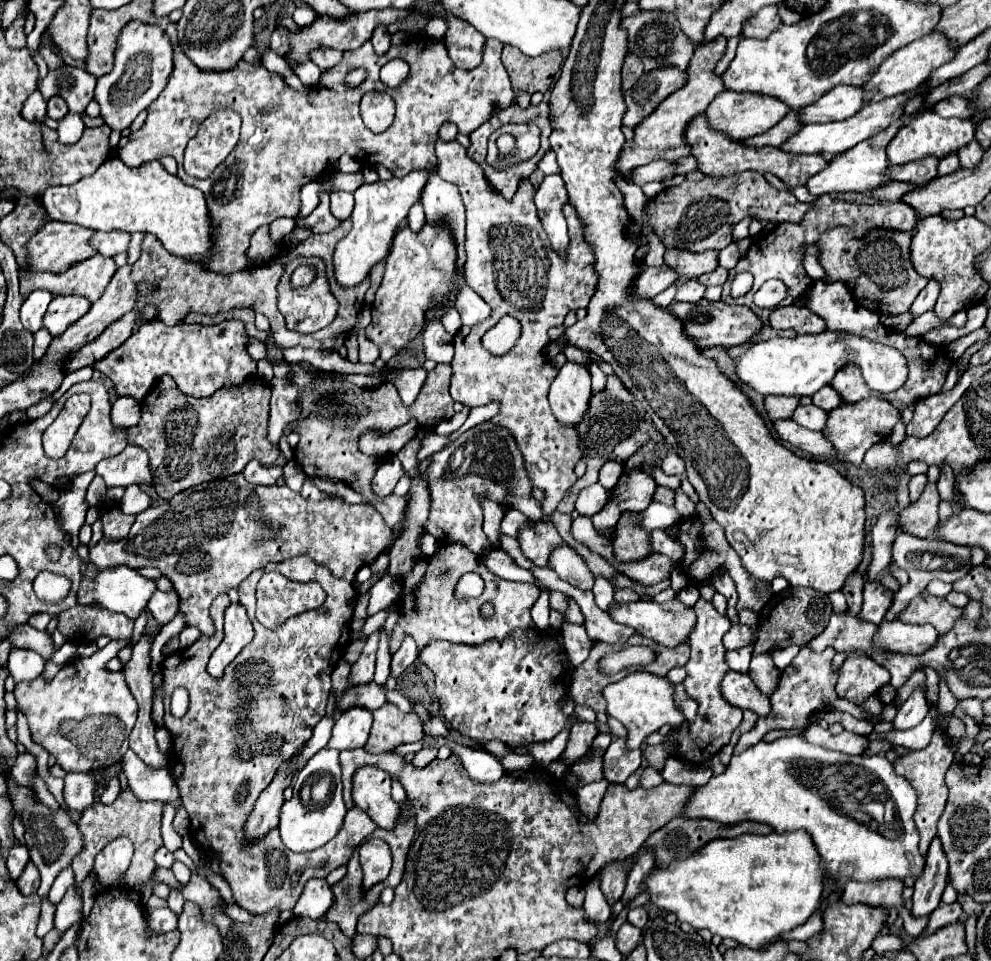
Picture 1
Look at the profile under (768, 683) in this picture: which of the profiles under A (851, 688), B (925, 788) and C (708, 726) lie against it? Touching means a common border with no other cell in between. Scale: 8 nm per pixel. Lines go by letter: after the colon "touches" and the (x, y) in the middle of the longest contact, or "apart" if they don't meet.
A: apart
B: apart
C: apart

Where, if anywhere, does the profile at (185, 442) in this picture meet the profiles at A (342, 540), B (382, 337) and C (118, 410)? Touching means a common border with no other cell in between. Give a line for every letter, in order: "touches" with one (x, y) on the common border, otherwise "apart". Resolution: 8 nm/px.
A: touches (200, 483)
B: apart
C: touches (140, 417)

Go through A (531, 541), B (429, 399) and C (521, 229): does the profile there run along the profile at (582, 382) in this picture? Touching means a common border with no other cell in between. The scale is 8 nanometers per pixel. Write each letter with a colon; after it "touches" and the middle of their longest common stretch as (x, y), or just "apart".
A: apart
B: apart
C: touches (550, 406)

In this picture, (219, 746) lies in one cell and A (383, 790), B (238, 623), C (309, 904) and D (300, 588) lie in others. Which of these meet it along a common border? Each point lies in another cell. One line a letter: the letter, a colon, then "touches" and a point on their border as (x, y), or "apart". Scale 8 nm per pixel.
A: touches (368, 815)
B: touches (223, 637)
C: touches (303, 887)
D: touches (293, 580)

